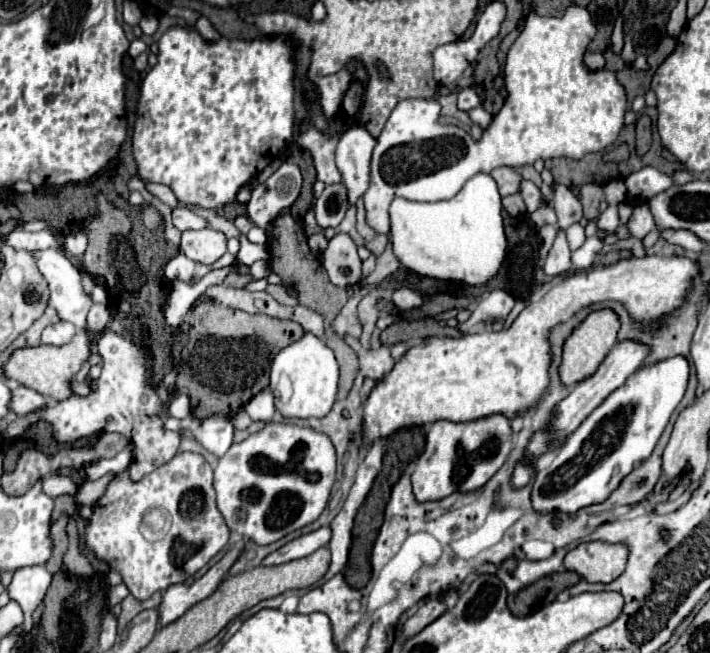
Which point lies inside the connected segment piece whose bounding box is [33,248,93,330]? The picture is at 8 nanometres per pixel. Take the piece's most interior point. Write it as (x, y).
(71, 302)

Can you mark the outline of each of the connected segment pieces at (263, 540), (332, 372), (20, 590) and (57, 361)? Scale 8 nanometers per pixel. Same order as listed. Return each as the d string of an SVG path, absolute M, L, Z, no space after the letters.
M267 422L263 430L249 434L243 442L231 444L227 454L219 458L219 464L215 468L217 508L233 532L243 534L255 544L271 544L315 522L321 516L335 482L335 470L335 448L327 434L317 432L309 426Z
M305 332L297 342L283 348L271 362L271 392L275 394L277 410L285 418L323 418L335 402L337 380L339 380L339 366L335 354L321 338L315 338L315 334Z
M27 566L17 570L12 578L10 585L7 588L10 599L15 600L21 608L23 608L23 614L25 614L25 632L23 636L29 632L29 628L33 626L33 610L43 602L43 596L45 596L45 590L51 582L51 574L45 570L44 566Z
M79 332L73 342L65 346L35 346L35 348L21 348L15 350L13 356L9 358L9 364L5 366L5 376L31 388L37 390L43 396L49 396L53 400L67 400L73 390L71 390L71 380L73 376L81 370L81 366L91 358L89 350L89 332Z

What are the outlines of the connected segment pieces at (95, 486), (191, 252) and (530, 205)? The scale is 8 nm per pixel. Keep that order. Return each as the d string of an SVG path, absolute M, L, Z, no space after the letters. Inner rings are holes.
M107 474L107 476L103 476L103 478L95 480L95 482L83 482L83 484L79 486L79 490L77 490L75 502L85 504L85 506L95 504L95 500L99 500L99 498L103 496L103 492L105 492L105 488L107 488L111 476L113 476L113 474Z
M213 228L203 230L185 230L179 250L201 264L213 264L227 252L227 236Z
M521 182L519 194L521 194L521 198L523 198L523 202L525 202L525 206L527 206L529 212L533 212L533 210L539 208L541 204L545 204L545 202L541 200L539 188L537 188L535 184L531 184L531 182Z

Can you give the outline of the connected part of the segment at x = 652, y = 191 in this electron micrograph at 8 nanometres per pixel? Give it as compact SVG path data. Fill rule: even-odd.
M643 166L639 172L633 172L625 178L625 186L627 196L643 196L643 200L647 200L671 188L673 180L653 166Z

